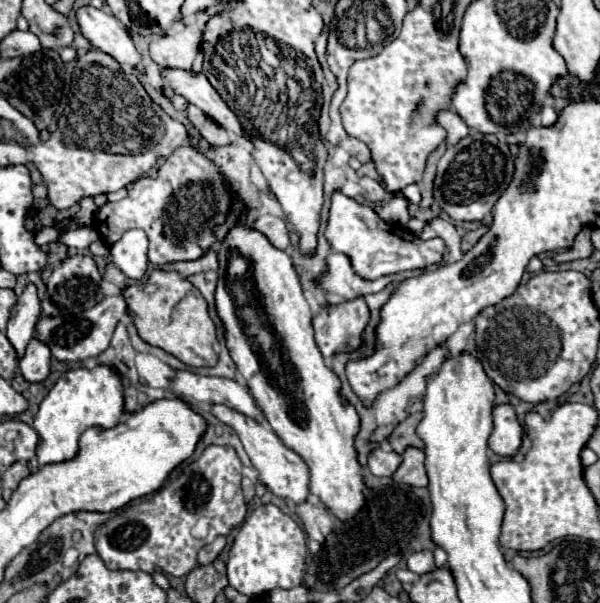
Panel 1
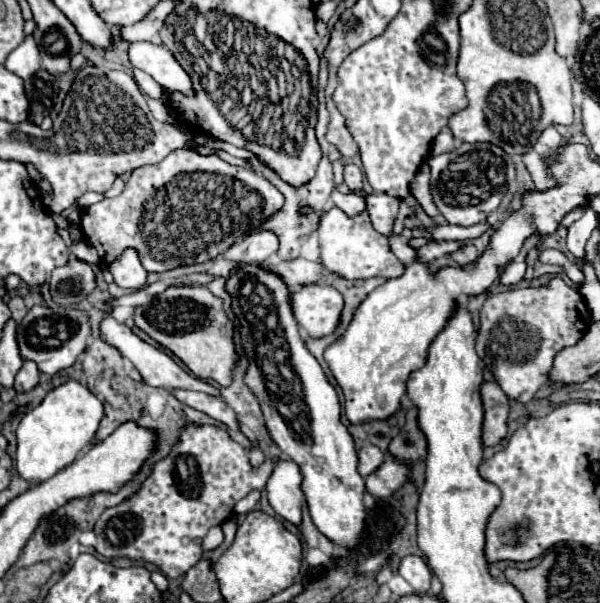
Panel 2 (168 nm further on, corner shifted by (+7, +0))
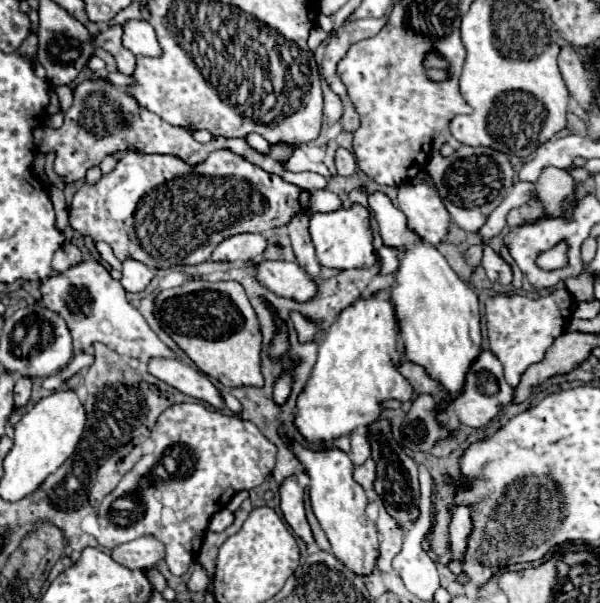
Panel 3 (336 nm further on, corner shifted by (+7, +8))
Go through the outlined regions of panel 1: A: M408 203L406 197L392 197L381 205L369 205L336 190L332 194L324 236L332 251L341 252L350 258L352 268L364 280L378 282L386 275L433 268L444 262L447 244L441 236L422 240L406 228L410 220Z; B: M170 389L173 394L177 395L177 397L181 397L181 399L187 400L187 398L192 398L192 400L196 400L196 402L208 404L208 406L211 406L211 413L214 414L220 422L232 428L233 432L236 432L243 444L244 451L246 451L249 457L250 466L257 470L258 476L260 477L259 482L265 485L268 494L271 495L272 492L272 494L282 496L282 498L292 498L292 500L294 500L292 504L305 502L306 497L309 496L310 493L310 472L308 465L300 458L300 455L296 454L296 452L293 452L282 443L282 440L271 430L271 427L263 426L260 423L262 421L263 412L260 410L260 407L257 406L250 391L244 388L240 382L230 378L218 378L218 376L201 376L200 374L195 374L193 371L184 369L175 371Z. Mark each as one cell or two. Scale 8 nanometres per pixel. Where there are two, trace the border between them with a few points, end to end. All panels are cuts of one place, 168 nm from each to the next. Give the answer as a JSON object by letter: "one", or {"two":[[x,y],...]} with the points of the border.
{"A":{"two":[[373,205],[373,209],[381,217],[405,227]]},"B":{"two":[[211,406],[217,403],[225,405],[248,415],[259,423]]}}

